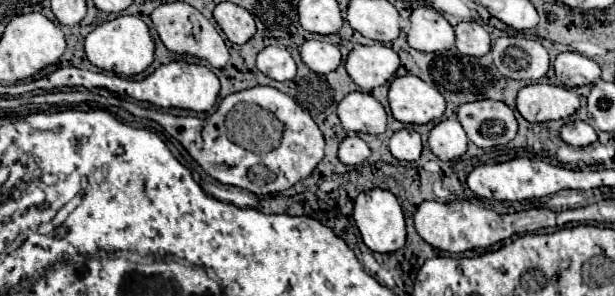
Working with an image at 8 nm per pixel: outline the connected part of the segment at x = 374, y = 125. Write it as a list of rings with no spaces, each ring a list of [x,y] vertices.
[[[348,93],[338,105],[338,117],[346,131],[382,135],[386,131],[386,111],[370,93]]]

